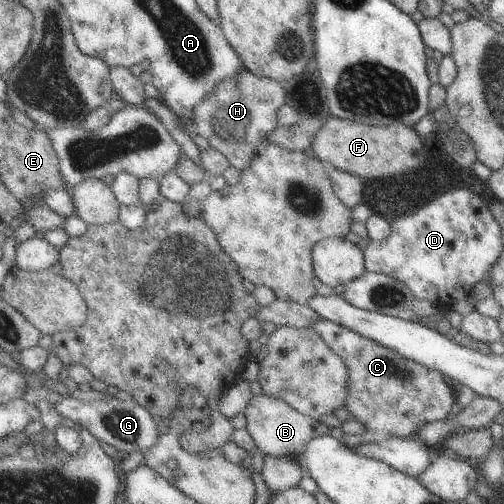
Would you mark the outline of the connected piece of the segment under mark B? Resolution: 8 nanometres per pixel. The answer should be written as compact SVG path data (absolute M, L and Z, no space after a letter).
M264 393L252 396L243 413L247 418L246 430L243 433L246 443L255 450L275 457L286 455L287 457L298 457L300 460L309 442L317 436L328 434L330 430L330 427L322 424L321 421L298 412L284 399Z

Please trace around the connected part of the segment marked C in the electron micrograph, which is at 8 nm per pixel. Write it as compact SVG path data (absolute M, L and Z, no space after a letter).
M321 318L312 328L343 360L345 367L349 371L346 379L347 397L343 407L350 412L355 420L364 425L364 433L356 435L344 434L341 440L347 447L357 449L360 445L379 443L390 437L402 437L405 439L415 437L418 428L424 423L445 419L450 415L452 406L468 396L460 386L448 381L440 371L418 364L412 359L402 356L397 350L385 347L379 342L348 330L345 326Z

